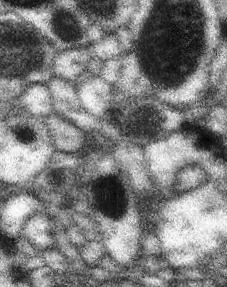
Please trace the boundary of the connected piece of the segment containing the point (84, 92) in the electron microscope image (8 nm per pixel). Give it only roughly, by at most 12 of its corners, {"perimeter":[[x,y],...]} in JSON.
{"perimeter":[[88,75],[77,86],[81,105],[100,120],[111,112],[113,85]]}

